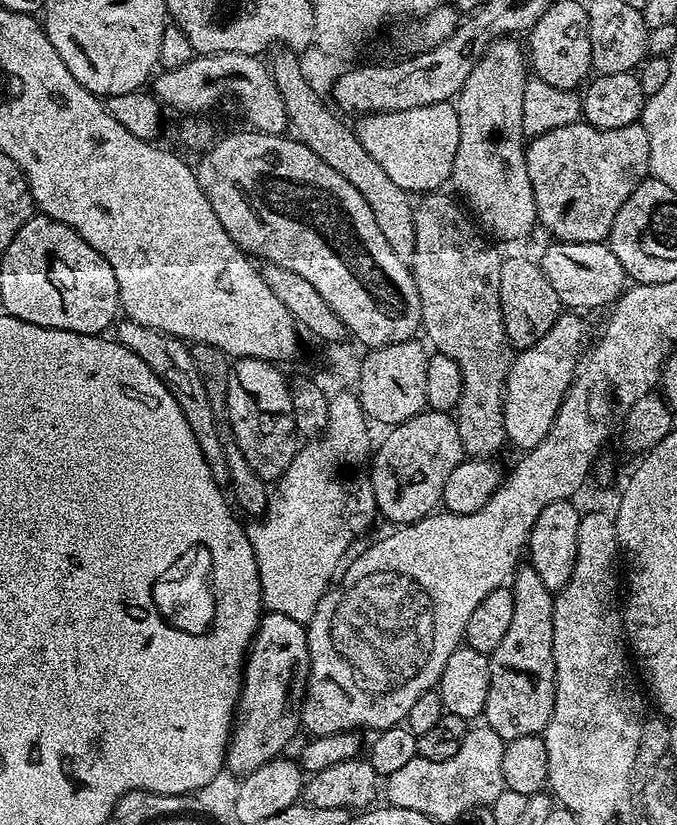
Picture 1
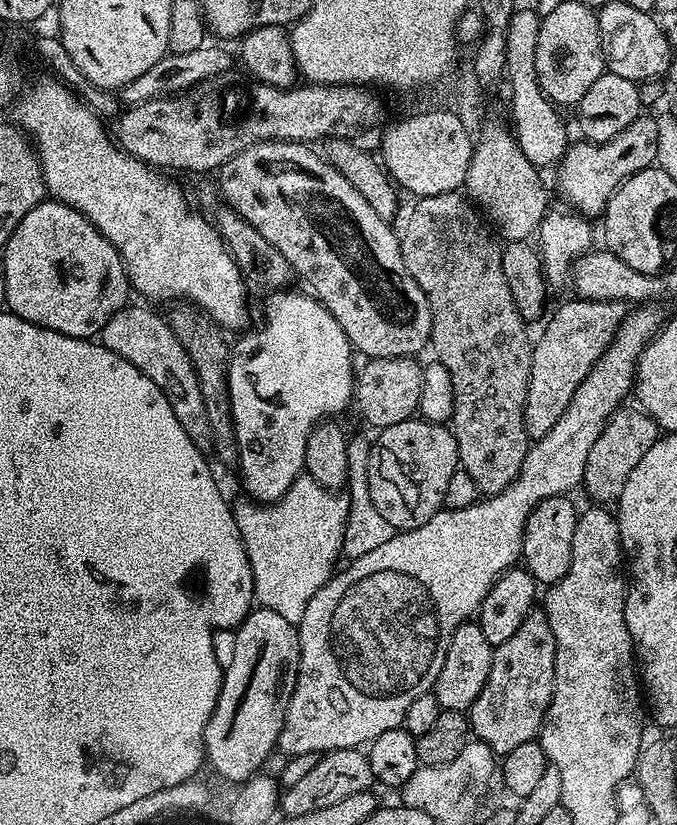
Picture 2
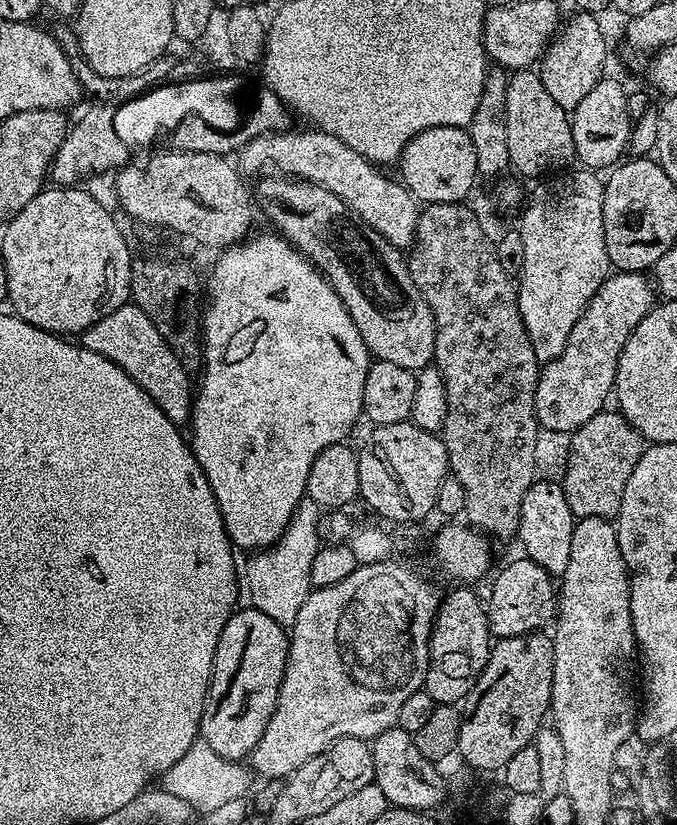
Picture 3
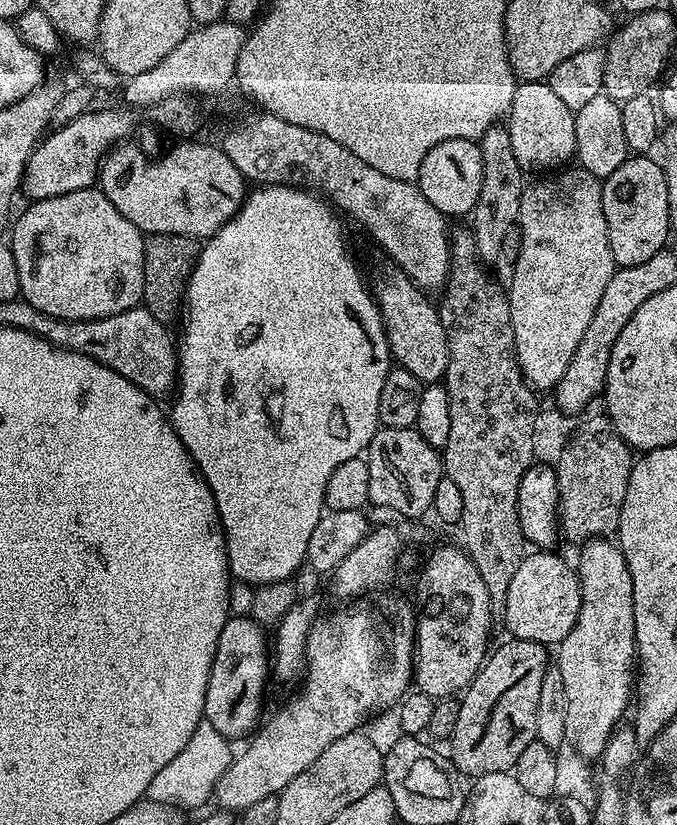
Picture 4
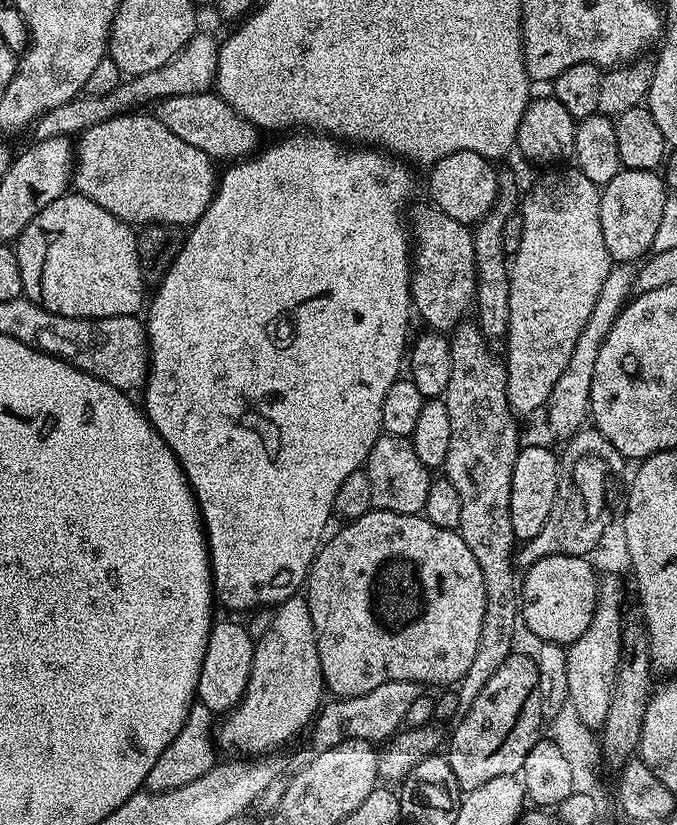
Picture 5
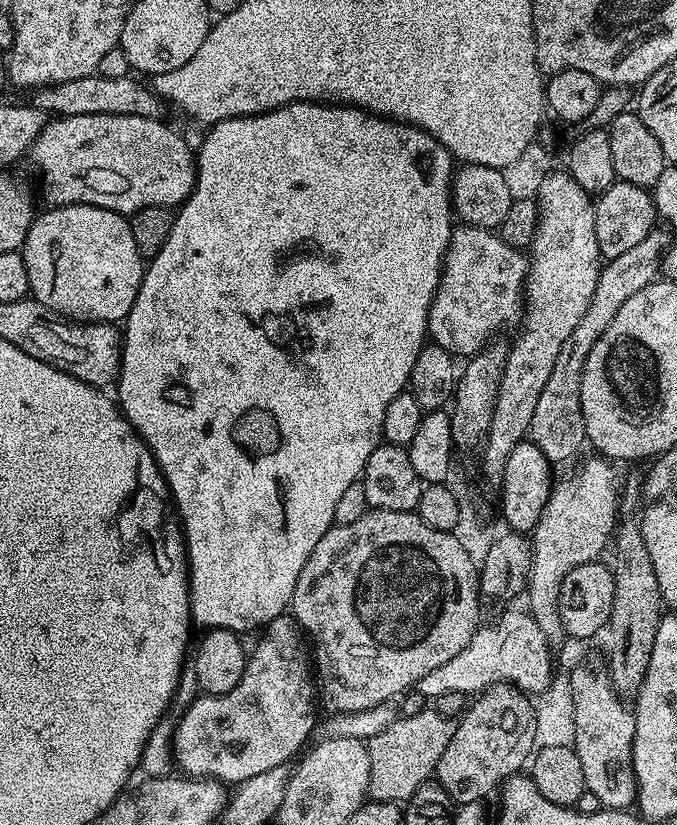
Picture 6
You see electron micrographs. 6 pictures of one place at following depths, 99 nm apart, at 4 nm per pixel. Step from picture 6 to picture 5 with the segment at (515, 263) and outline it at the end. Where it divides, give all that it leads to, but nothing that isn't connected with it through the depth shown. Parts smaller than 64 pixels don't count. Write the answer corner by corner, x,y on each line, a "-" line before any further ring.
435,206
420,208
416,217
410,220
410,236
414,241
412,265
412,307
417,317
425,320
429,329
441,334
455,329
465,319
464,311
471,309
476,295
476,263
474,262
474,242
469,225
450,218

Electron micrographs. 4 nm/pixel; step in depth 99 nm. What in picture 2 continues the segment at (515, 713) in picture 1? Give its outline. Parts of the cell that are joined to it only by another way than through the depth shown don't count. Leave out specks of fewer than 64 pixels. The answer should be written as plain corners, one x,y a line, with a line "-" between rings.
533,610
528,613
522,626
518,626
518,630
514,630
514,634
510,634
510,638
506,638
506,642
495,645
486,686
482,686
482,694
478,694
478,698
470,709
471,735
475,739
481,740
486,746
490,746
490,750
497,754
514,750
514,746
522,746
522,742
536,740
552,701
555,661
554,630
550,630
550,622
543,611

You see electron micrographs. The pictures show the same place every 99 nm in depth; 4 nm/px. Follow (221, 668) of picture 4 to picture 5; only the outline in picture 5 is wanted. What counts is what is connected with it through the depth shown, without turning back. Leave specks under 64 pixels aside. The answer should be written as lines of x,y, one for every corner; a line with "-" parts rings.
220,619
213,623
208,635
206,658
202,662
196,687
198,700
204,703
213,714
227,714
244,699
255,649
254,638
243,623
235,624
232,620

